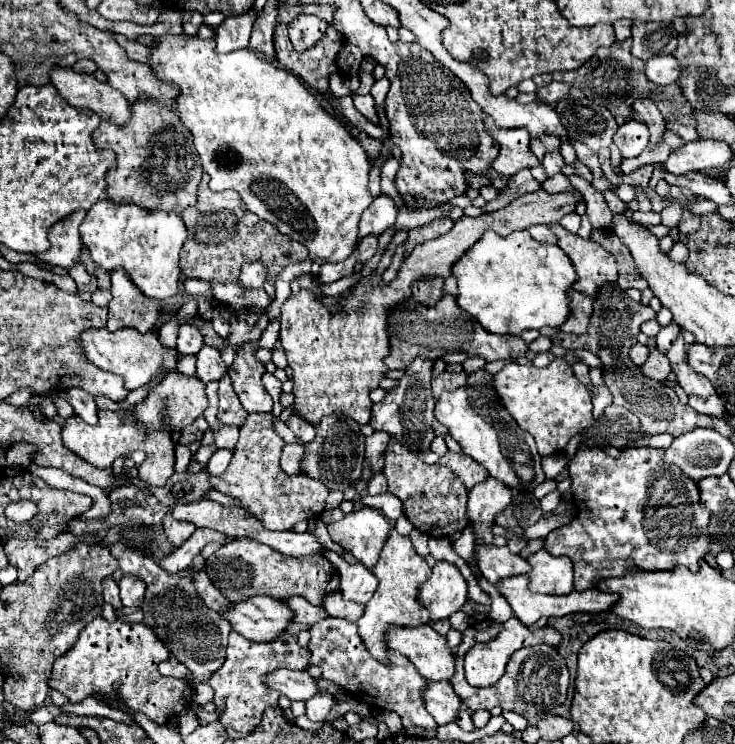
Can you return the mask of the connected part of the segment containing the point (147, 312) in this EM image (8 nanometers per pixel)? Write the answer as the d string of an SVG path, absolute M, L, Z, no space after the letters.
M114 270L112 274L112 300L108 304L108 330L136 328L146 334L158 328L158 314L162 314L164 302L146 298L134 282L126 278L126 270Z

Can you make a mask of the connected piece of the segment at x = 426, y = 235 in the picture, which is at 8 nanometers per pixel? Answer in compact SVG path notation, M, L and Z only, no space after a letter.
M438 218L438 220L432 220L430 224L424 224L424 226L418 226L414 230L410 230L410 236L406 240L406 250L408 254L412 252L412 248L416 244L422 244L426 240L432 240L432 238L438 238L442 236L444 232L448 232L450 228L454 226L454 220L452 218Z

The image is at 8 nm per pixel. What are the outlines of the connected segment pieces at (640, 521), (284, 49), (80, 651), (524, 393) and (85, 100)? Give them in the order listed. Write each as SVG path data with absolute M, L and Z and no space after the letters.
M626 448L620 458L608 456L604 450L578 450L568 470L572 480L572 502L576 508L574 520L566 526L552 530L546 536L544 550L554 556L570 556L574 564L574 588L588 590L600 578L614 576L614 560L632 558L642 570L670 570L678 564L698 570L698 562L708 552L708 518L710 512L700 508L698 486L686 478L678 468L662 466L664 450L660 448Z
M280 6L280 14L278 14L278 30L274 32L276 58L278 58L278 62L280 62L282 68L288 68L292 74L300 76L306 84L310 84L310 86L316 88L318 92L326 92L326 90L328 90L328 76L330 76L332 72L338 70L338 66L336 66L336 54L338 54L338 50L340 50L342 44L344 44L342 34L330 24L328 30L326 30L326 34L324 34L312 48L308 48L308 50L304 50L304 52L296 52L296 50L292 48L292 42L288 40L286 24L292 22L298 14L304 14L304 10L302 10L302 8L296 8L296 6L286 6L286 8Z
M98 616L82 630L78 642L54 662L50 688L62 692L72 704L84 698L120 698L120 706L130 714L144 714L158 726L164 726L170 716L178 716L192 702L192 688L186 680L166 678L158 672L158 664L168 658L170 652L148 626L124 620L108 622Z
M556 358L546 368L508 364L494 376L494 386L518 426L534 436L540 456L562 452L572 436L594 424L590 394L562 358Z
M56 66L54 70L50 70L50 84L56 86L58 94L70 104L70 106L86 106L90 110L94 110L98 116L102 118L110 118L114 124L122 124L130 120L130 108L128 108L128 100L124 98L122 92L114 90L108 82L100 82L96 80L92 74L80 74L72 68L62 68Z

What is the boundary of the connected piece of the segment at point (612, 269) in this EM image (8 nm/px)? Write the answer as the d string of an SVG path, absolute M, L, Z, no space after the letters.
M558 222L548 228L558 236L558 246L566 252L578 274L578 282L574 282L574 290L580 290L594 298L604 282L616 282L618 270L614 256L608 250L604 250L600 244L592 240L580 238L578 234L570 234Z

